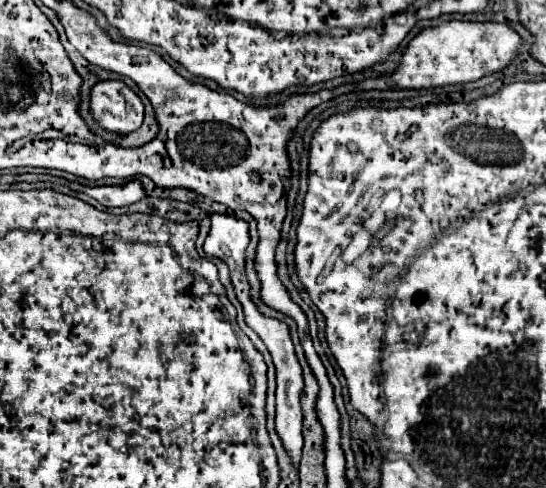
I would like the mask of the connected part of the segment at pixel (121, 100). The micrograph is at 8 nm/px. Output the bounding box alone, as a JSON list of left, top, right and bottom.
[90,81,144,133]

